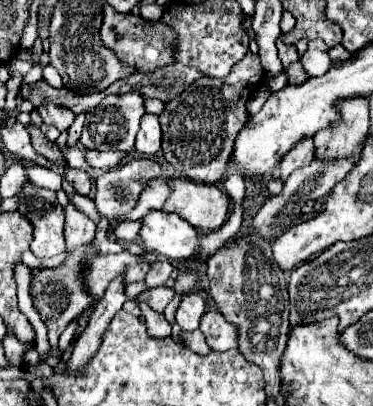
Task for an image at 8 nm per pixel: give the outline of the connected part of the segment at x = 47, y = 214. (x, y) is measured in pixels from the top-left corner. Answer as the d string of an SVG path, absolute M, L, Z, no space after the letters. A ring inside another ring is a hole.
M26 181L18 193L18 211L32 223L34 239L30 249L36 257L44 259L66 251L62 237L64 209L56 199L56 191Z

